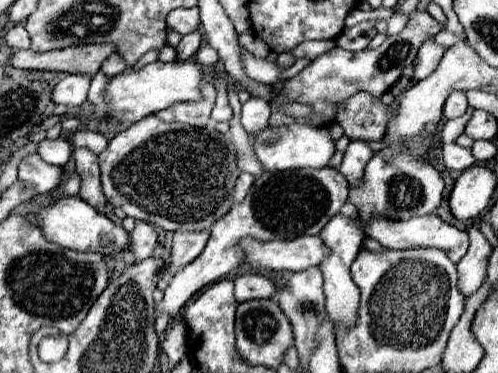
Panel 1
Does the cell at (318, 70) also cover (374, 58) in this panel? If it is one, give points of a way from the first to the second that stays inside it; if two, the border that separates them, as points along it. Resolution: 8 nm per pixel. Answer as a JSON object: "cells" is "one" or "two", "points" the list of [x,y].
{"cells":"one","points":[[346,68]]}

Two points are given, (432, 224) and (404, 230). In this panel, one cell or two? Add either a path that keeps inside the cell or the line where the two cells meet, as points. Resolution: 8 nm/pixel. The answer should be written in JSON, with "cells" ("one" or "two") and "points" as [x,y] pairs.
{"cells":"one","points":[[418,224]]}

